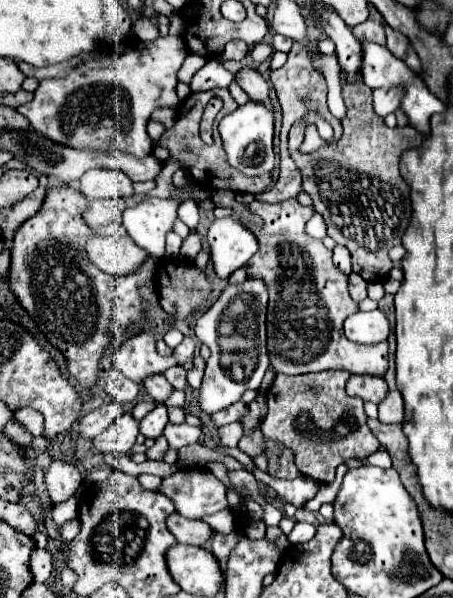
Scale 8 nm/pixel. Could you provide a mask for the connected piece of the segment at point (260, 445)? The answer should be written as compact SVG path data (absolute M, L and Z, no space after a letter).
M259 427L255 431L251 431L249 435L243 435L243 453L255 457L263 449L265 449L265 439L263 439L263 433Z

